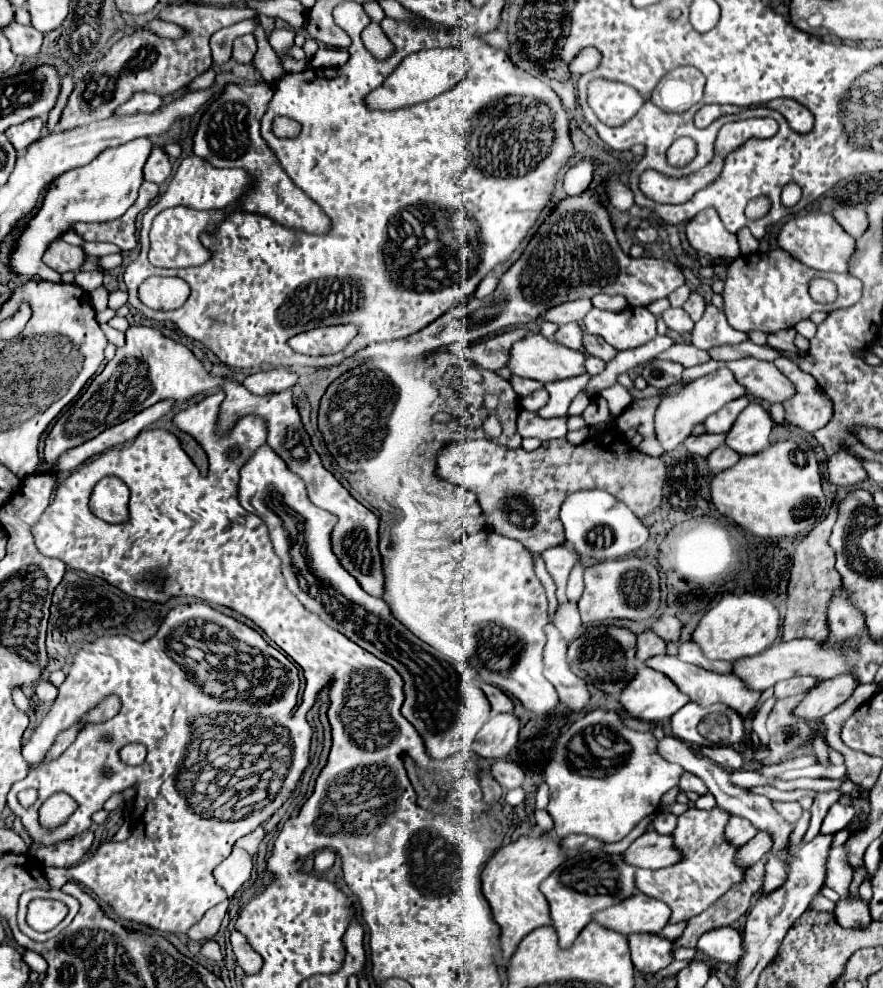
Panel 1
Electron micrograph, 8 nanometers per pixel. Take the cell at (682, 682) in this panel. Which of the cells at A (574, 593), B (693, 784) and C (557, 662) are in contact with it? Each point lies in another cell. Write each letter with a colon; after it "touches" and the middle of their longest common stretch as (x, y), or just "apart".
A: apart
B: apart
C: apart

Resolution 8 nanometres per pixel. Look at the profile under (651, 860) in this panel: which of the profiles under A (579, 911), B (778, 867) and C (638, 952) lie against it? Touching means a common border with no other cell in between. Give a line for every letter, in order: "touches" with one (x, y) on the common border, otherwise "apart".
A: touches (627, 862)
B: apart
C: apart

